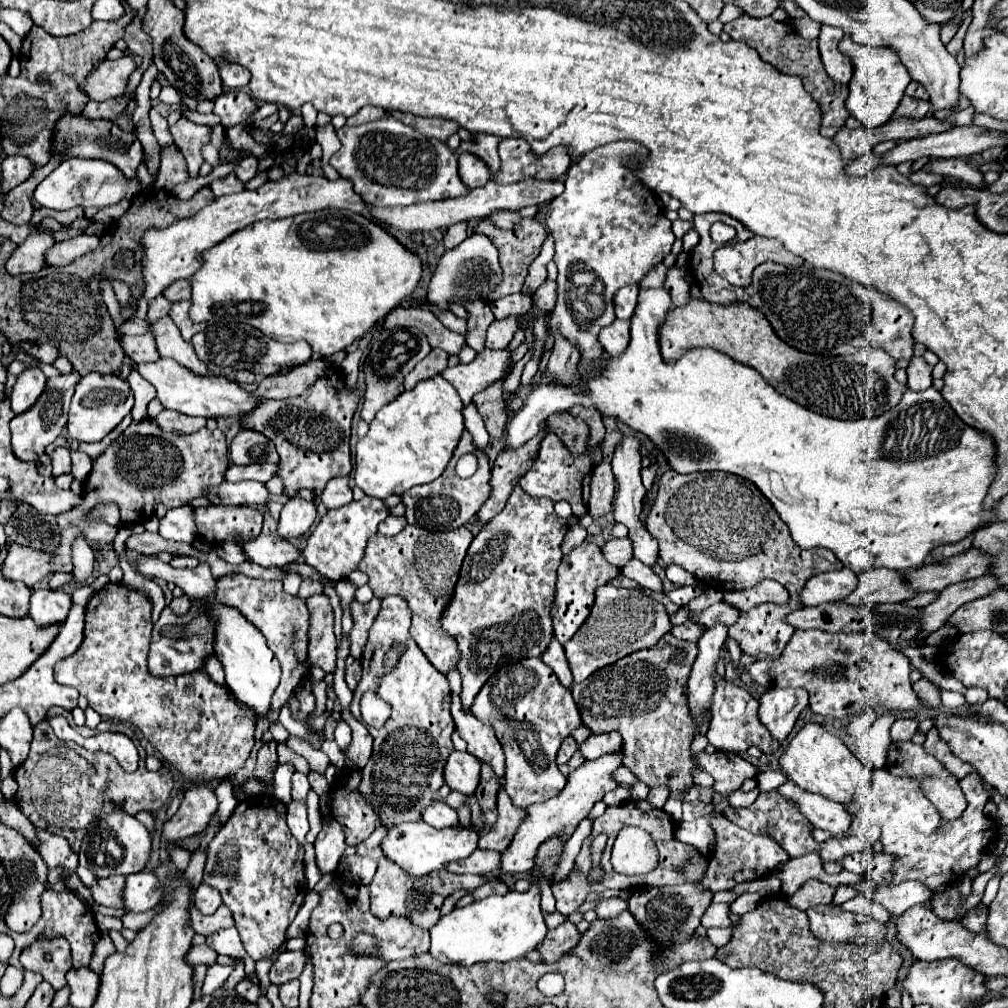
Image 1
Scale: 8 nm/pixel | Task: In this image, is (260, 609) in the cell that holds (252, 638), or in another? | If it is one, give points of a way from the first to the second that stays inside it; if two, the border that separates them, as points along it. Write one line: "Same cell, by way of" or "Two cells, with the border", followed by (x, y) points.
Two cells, with the border (215, 603), (221, 606), (236, 608), (267, 639), (269, 648), (278, 658), (281, 665), (281, 678), (277, 687)

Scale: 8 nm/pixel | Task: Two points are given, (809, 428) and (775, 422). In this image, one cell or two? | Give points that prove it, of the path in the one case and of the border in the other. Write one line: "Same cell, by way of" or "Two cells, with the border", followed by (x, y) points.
Same cell, by way of (792, 421)

